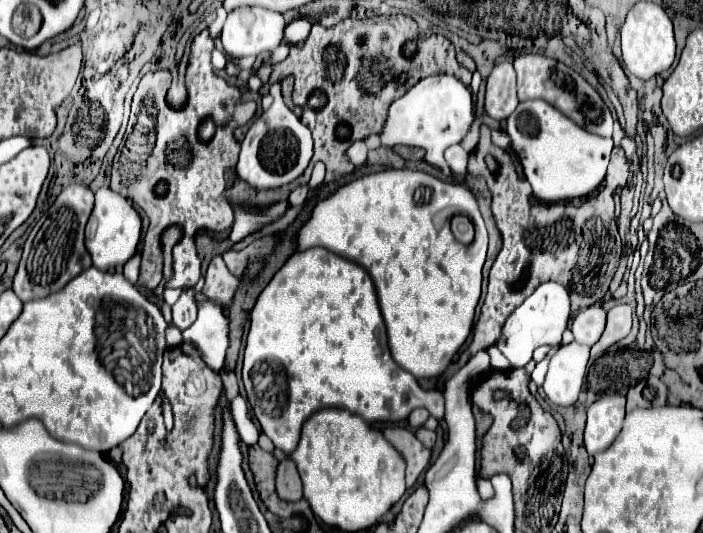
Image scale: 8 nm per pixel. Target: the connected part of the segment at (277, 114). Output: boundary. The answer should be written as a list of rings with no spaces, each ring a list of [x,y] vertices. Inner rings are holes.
[[[269,84],[269,94],[275,98],[269,110],[265,110],[245,134],[241,142],[241,154],[237,162],[237,174],[257,190],[279,188],[299,178],[313,156],[311,132],[299,132],[299,118],[285,106],[281,98],[281,86]]]

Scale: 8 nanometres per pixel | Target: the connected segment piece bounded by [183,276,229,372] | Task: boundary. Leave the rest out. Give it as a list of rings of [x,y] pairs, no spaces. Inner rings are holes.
[[[202,276],[193,288],[199,314],[195,324],[183,332],[183,342],[193,344],[201,352],[205,364],[219,372],[219,364],[223,364],[223,356],[229,348],[229,319],[219,305],[203,294],[203,286]]]

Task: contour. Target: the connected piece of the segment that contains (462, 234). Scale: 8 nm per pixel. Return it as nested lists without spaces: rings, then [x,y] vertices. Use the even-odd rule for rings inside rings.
[[[453,216],[451,218],[451,232],[457,242],[461,244],[471,244],[473,242],[473,224],[467,216]]]

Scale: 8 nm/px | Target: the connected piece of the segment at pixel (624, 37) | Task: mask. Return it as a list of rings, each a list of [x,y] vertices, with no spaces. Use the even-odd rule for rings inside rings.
[[[639,2],[627,14],[627,20],[620,30],[622,61],[631,74],[641,80],[649,80],[655,74],[667,70],[675,60],[675,38],[673,24],[667,12],[653,2]],[[649,42],[649,46],[647,46]]]

